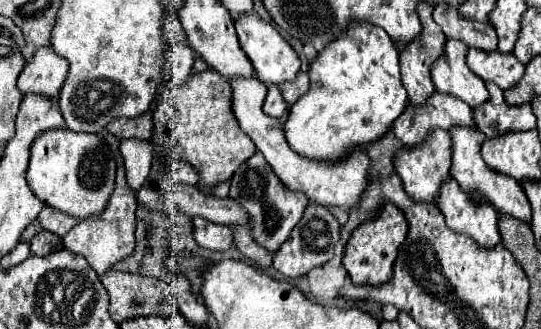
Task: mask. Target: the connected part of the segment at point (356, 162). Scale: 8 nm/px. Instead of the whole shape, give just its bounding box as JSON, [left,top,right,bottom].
[228,76,370,208]

